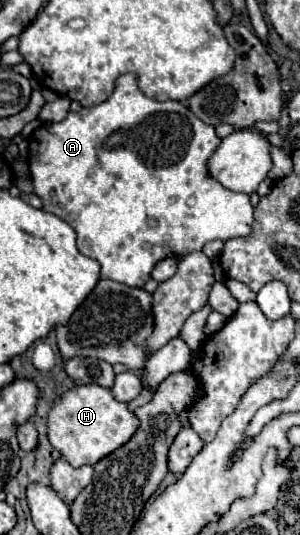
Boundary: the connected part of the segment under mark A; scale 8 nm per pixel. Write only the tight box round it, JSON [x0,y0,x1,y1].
[28,73,252,287]

